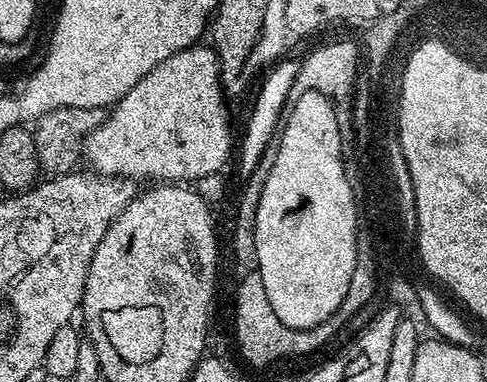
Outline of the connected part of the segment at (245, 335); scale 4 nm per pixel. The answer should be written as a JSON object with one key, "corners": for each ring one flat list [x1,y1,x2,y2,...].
{"corners":[[257,270,254,271,246,271,243,275,243,280,240,282,237,292,235,294,235,342,237,345,239,345,239,354,241,357,244,358,245,361,248,362,251,366,271,366,274,364,274,362,279,362,282,360,282,358,295,358,298,356,298,354,311,354,314,352,314,350,319,350,323,347,326,347,328,343,330,343,332,340,327,336,329,334,331,336,331,330,335,330,335,326,341,326,339,325,339,322,344,324,345,326,348,325,348,322,345,321,343,318,343,310,337,308,337,312,333,312,333,316,329,316,329,319,331,319,331,322,328,322,325,320,321,324,317,324,313,328,309,328,308,330,298,330,297,328,289,328,289,324,281,324,281,319,277,316,277,312,273,312,273,304,269,304,269,296,266,295,265,291,265,284,264,281,261,280,261,276]]}

